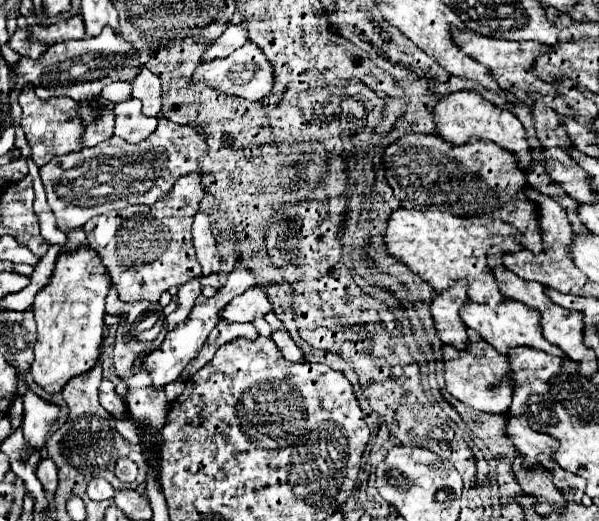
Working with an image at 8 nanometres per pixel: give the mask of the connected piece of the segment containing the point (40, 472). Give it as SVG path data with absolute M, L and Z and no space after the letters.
M42 459L38 469L36 469L36 477L40 479L44 491L48 495L54 495L58 489L58 477L56 477L56 465L52 459Z

